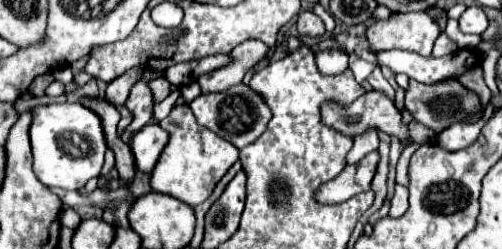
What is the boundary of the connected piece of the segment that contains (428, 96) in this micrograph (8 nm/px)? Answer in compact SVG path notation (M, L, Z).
M410 80L410 86L406 88L406 110L416 122L432 128L434 134L440 134L442 130L456 122L462 122L464 118L484 114L478 94L462 86L460 80L444 80L442 84L418 84L416 80Z

